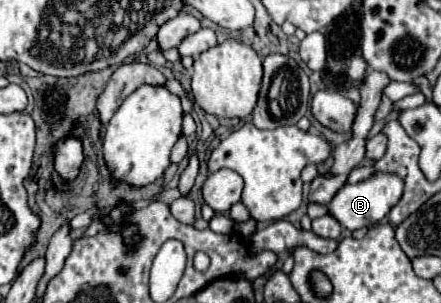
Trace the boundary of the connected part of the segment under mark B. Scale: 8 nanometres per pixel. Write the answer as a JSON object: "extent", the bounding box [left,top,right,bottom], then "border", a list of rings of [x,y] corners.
{"extent":[329,172,403,230],"border":[[[375,172],[363,182],[345,184],[329,202],[329,214],[333,214],[347,230],[357,230],[363,226],[371,228],[389,214],[389,210],[401,200],[401,194],[403,194],[403,180],[397,174]]]}

